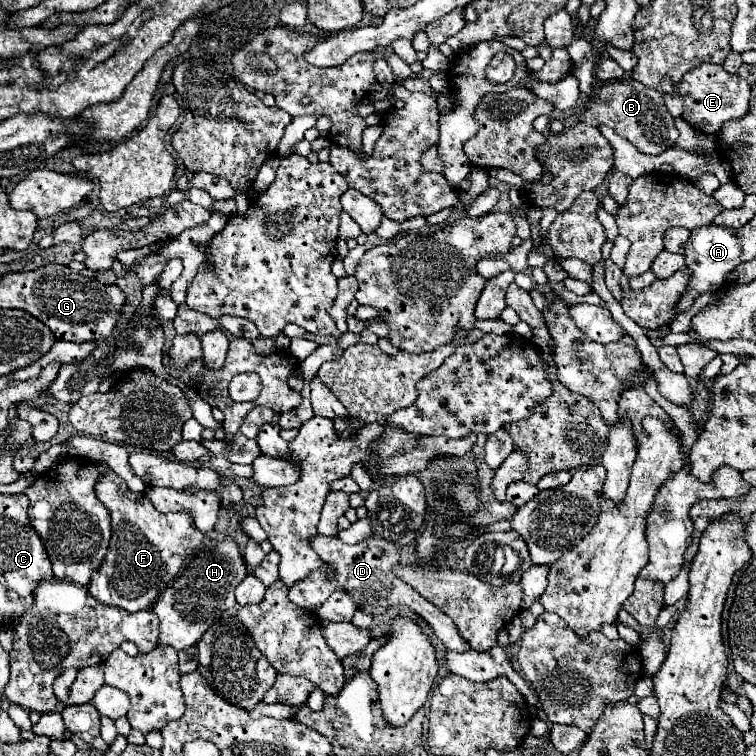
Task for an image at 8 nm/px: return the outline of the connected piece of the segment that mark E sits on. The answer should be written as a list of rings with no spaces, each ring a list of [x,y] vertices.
[[[702,64],[682,78],[678,92],[684,98],[682,118],[704,134],[718,134],[726,120],[738,120],[750,112],[750,84],[738,74],[726,72],[722,66]]]

